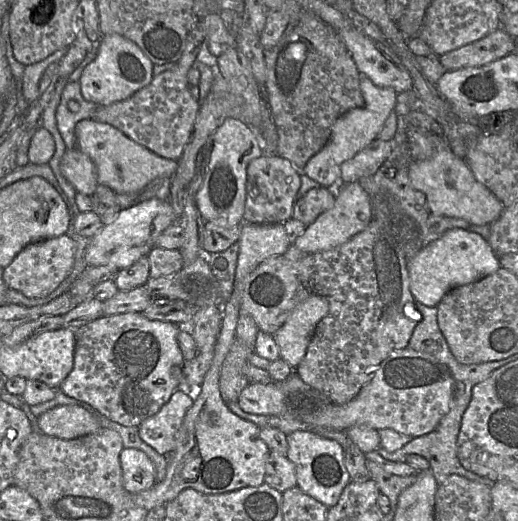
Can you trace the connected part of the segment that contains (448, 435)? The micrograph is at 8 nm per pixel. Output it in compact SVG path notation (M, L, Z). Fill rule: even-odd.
M454 382L454 392L451 399L450 409L448 413L442 417L437 427L432 432L422 436L413 437L407 444L396 451L390 452L381 446L376 451L384 459L392 462L405 462L407 456L410 454L416 454L424 457L429 462L429 469L431 470L438 485L442 484L450 475L455 474L491 487L495 483L494 481L465 469L457 457L457 439L465 411L464 384L461 383L461 386L455 387Z

